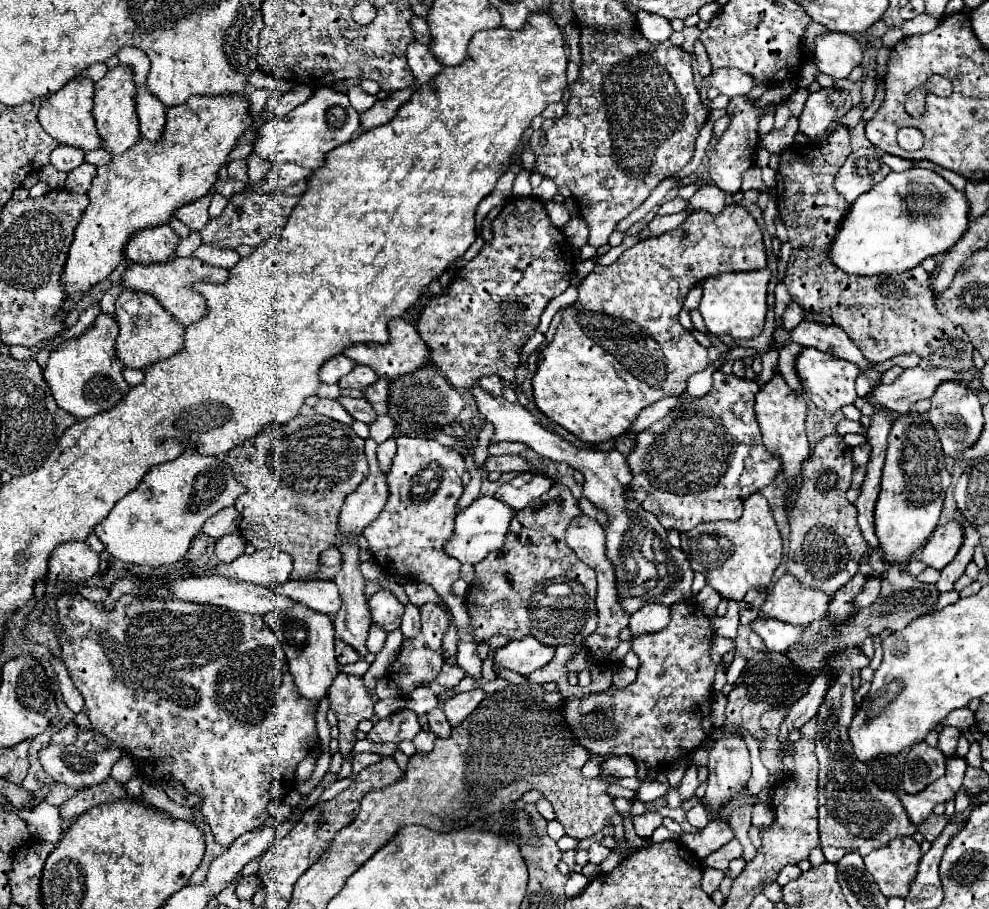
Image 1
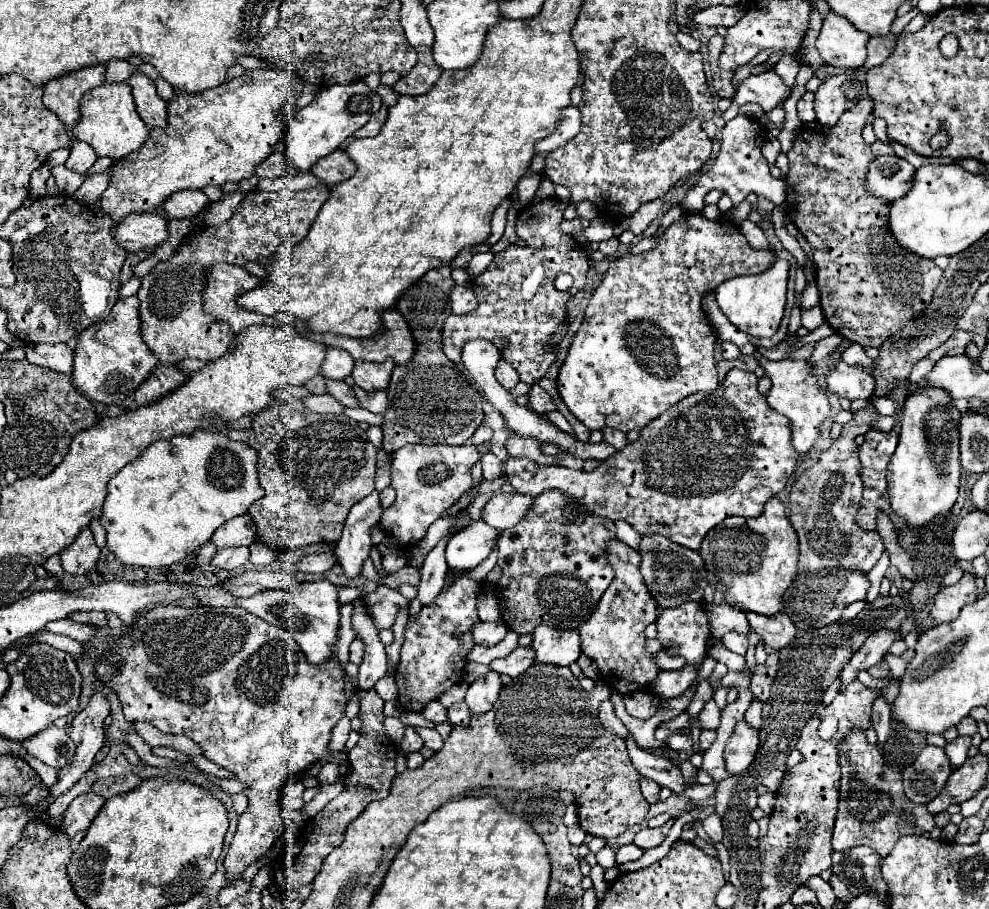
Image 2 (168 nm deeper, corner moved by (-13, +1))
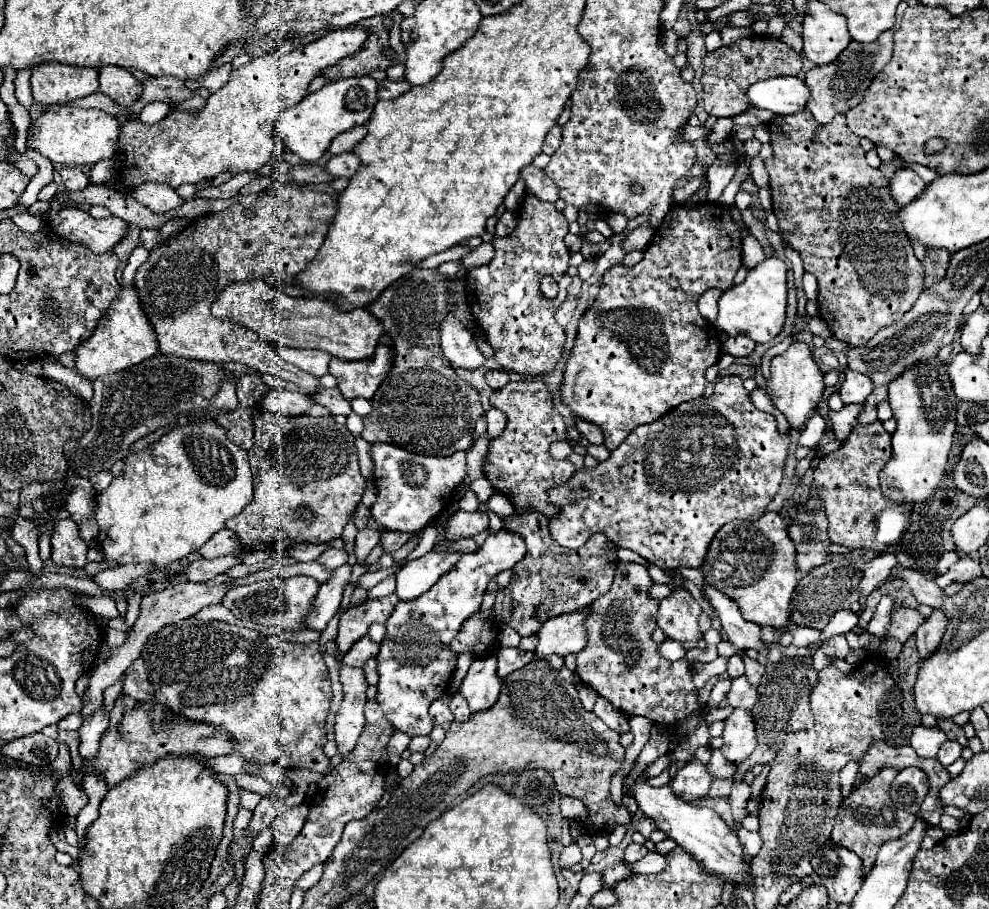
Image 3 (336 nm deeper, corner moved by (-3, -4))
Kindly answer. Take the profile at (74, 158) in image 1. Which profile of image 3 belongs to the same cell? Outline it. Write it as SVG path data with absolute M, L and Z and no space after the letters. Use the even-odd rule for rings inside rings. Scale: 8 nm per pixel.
M79 167L61 169L59 175L61 175L61 179L63 179L63 183L65 183L65 187L67 187L69 191L81 191L81 189L85 189L85 187L89 185L87 175L85 175Z

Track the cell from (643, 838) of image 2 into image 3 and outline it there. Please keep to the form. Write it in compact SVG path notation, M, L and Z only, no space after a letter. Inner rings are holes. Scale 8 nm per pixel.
M631 843L631 845L625 849L625 857L623 857L623 861L627 861L627 863L635 863L635 861L643 859L647 853L649 853L649 851L647 851L647 847L645 847L645 845Z

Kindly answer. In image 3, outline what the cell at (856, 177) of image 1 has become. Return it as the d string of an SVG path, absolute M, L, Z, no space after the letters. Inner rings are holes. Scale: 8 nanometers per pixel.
M899 169L891 179L891 191L901 207L915 201L925 191L925 187L927 183L911 169Z

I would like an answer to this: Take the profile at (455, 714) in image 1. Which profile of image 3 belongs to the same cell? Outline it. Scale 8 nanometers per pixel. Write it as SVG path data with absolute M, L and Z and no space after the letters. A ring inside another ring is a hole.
M479 657L471 663L469 673L459 689L459 693L467 699L469 709L485 711L493 707L495 699L501 691L501 677L497 675L497 659L495 657Z

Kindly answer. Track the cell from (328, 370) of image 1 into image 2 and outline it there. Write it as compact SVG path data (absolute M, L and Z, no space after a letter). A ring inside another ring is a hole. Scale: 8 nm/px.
M329 348L321 374L331 380L345 380L355 368L355 360L349 356L349 352L341 348Z

